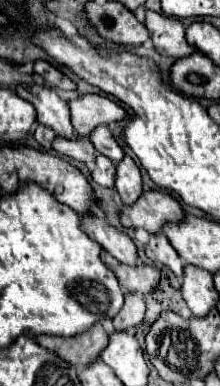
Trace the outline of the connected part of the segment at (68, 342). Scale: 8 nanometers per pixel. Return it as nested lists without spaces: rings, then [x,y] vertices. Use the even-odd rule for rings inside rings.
[[[100,323],[76,337],[52,337],[52,335],[38,335],[36,341],[46,347],[48,351],[60,355],[66,363],[72,363],[78,369],[88,367],[90,363],[100,359],[100,351],[108,343],[108,333]]]

